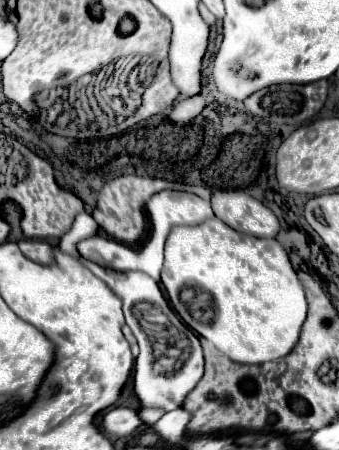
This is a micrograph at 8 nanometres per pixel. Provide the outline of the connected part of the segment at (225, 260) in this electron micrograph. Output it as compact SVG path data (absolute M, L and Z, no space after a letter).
M211 218L199 226L175 226L165 242L165 264L161 282L169 302L179 318L207 338L219 352L229 354L237 364L265 364L287 356L297 344L301 324L307 316L307 300L289 256L273 238L255 238L231 230L219 218Z

